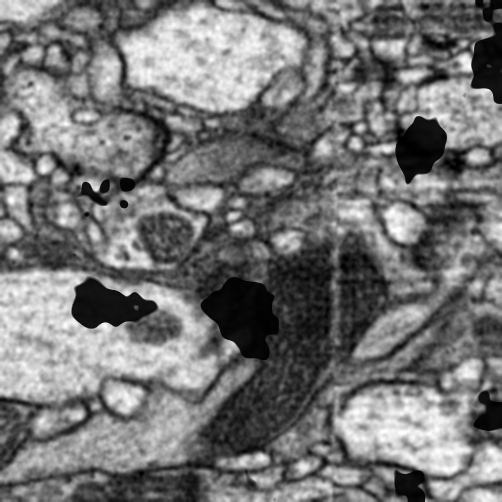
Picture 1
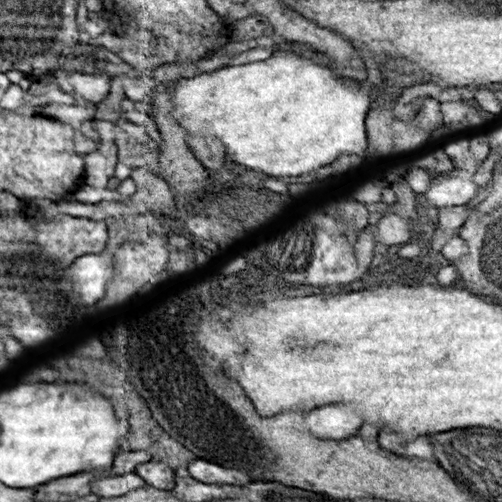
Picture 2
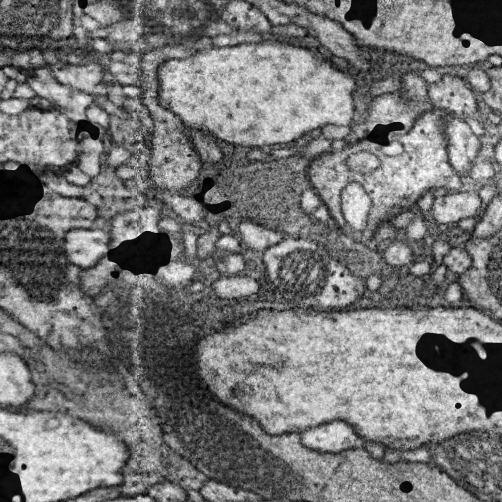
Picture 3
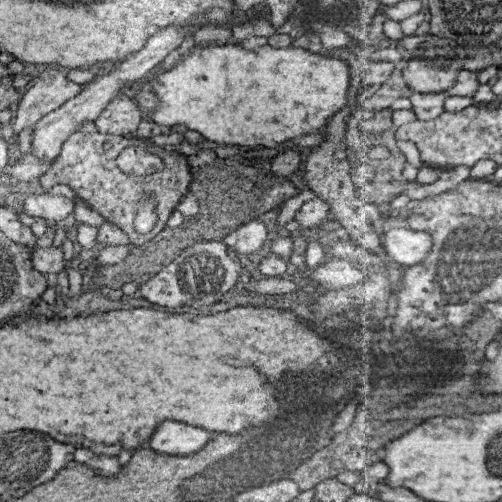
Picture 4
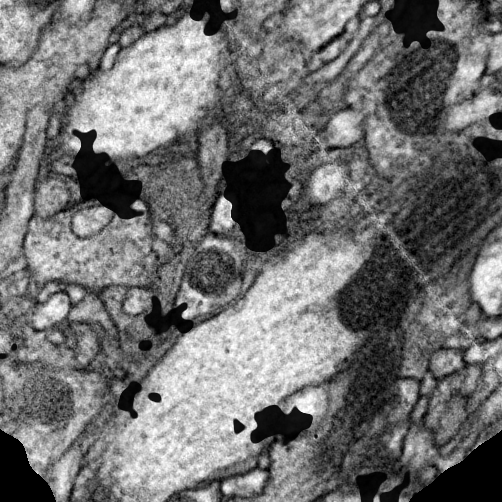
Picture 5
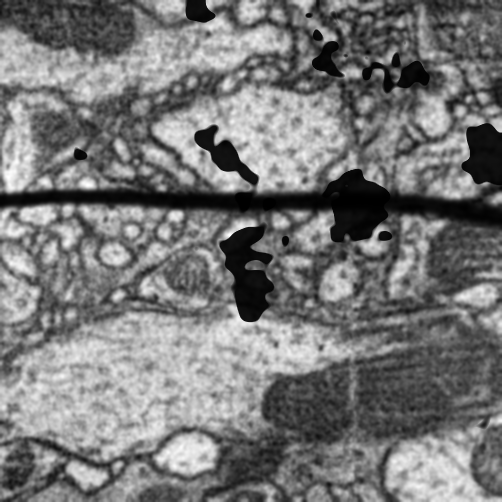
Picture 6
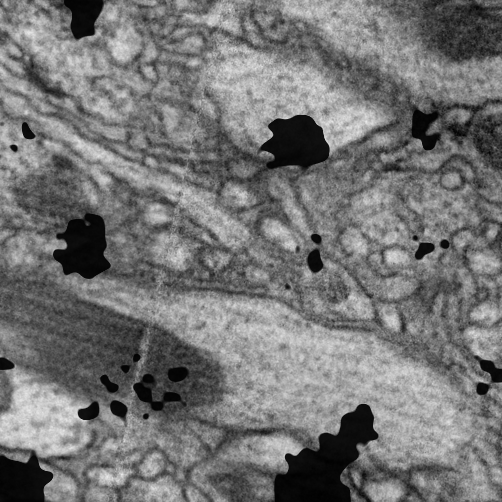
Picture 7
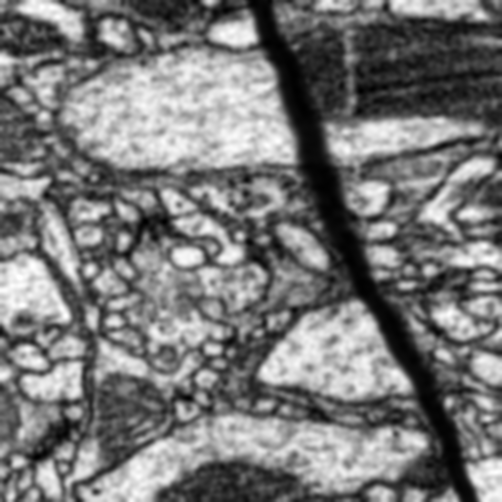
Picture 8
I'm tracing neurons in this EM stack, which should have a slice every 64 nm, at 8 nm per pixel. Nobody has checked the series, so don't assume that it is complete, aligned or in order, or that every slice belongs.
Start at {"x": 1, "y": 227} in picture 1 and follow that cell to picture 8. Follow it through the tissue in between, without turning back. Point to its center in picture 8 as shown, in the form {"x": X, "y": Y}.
{"x": 122, "y": 265}

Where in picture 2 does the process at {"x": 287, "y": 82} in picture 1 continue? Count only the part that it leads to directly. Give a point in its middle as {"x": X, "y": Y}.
{"x": 211, "y": 154}

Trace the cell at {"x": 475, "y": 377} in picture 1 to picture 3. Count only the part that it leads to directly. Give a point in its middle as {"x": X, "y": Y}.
{"x": 8, "y": 381}

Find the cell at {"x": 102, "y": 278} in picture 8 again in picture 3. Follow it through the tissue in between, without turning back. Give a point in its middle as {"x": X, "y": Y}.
{"x": 447, "y": 209}

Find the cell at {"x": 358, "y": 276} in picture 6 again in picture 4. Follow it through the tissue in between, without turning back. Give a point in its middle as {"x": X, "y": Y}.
{"x": 337, "y": 275}

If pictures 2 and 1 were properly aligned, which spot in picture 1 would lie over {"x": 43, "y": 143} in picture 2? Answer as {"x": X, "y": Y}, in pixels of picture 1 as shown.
{"x": 438, "y": 103}

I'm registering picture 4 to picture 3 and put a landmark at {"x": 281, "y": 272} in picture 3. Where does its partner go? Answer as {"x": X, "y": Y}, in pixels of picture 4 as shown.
{"x": 220, "y": 272}

